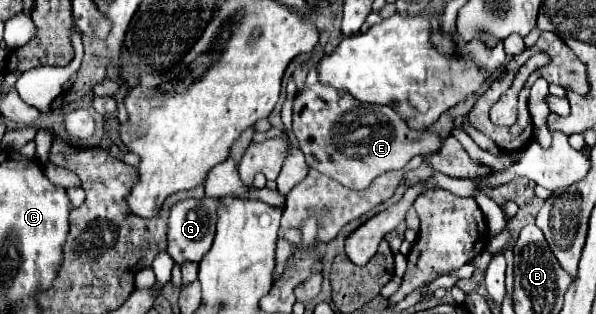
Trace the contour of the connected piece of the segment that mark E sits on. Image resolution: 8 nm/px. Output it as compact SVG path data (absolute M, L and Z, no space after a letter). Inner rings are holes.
M315 86L305 88L297 98L293 106L293 134L297 136L301 150L307 158L309 168L319 170L321 174L341 182L347 188L363 190L371 184L373 178L379 174L401 170L413 156L425 156L435 154L441 150L441 138L431 130L413 130L407 126L407 122L389 106L377 106L377 104L365 104L351 96L339 96L337 90L331 90L331 86Z

